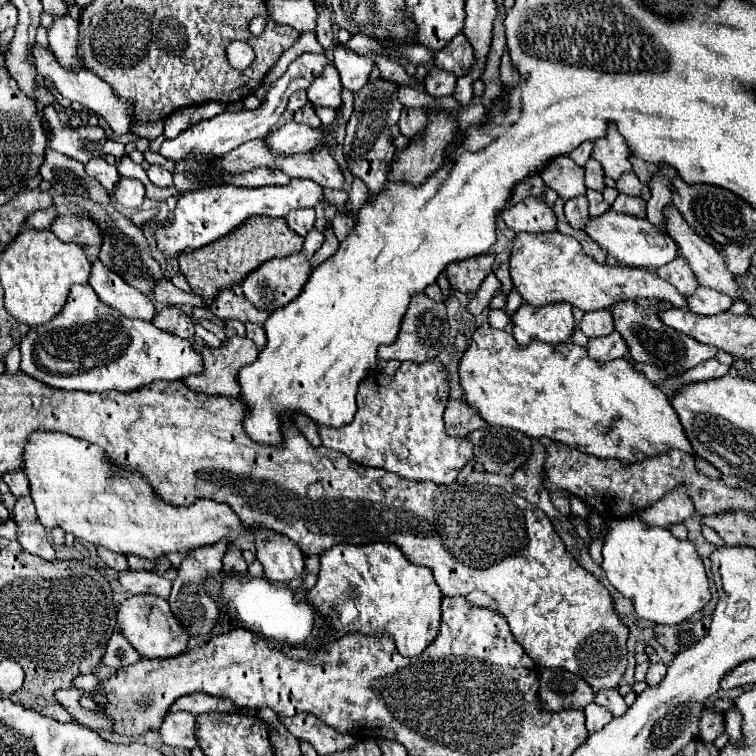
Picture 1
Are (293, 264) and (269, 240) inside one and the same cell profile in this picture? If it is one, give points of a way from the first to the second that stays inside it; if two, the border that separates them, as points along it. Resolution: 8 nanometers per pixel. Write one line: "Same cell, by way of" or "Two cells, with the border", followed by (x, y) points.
Two cells, with the border (240, 284), (250, 271), (259, 267), (262, 263), (273, 258), (287, 257), (288, 255), (299, 253), (304, 246), (305, 237)

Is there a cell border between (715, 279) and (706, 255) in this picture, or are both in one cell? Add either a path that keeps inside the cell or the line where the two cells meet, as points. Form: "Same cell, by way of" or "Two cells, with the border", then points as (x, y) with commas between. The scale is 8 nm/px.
Same cell, by way of (712, 263)

